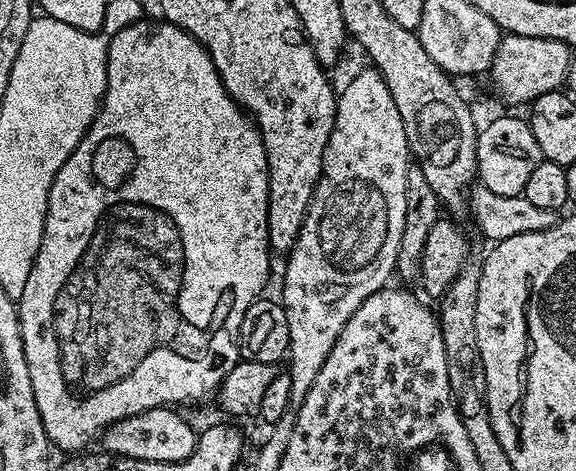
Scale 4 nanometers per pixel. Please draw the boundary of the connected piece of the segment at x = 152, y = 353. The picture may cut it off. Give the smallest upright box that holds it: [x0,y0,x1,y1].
[17,19,273,455]

